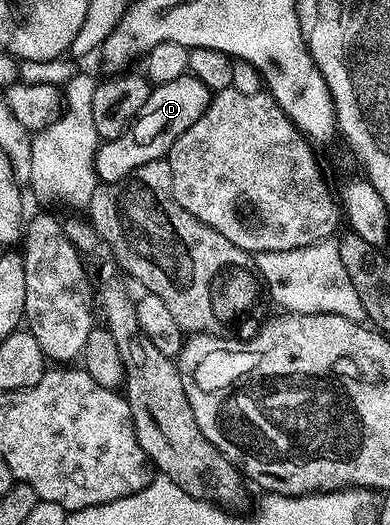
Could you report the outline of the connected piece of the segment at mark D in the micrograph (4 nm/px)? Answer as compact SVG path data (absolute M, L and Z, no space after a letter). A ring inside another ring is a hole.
M190 74L181 78L173 78L173 82L165 82L152 87L145 106L139 117L121 138L100 143L95 155L95 173L104 184L121 182L134 168L145 166L154 160L161 160L171 151L173 142L197 122L211 105L212 91L206 88L196 76Z

